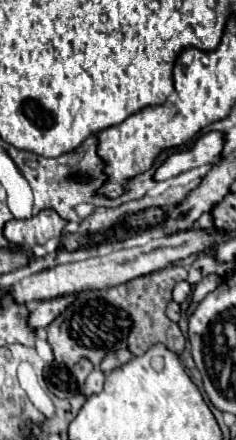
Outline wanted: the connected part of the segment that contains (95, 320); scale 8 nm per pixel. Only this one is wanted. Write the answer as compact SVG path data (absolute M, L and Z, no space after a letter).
M170 265L150 275L132 279L130 283L78 295L76 301L72 301L66 311L62 311L46 329L54 359L58 363L78 363L80 359L88 359L98 367L110 349L116 351L128 347L134 355L142 355L154 343L164 343L170 351L180 355L186 339L178 323L170 321L164 311L172 299L174 285L184 281L186 275L188 273L184 267Z

